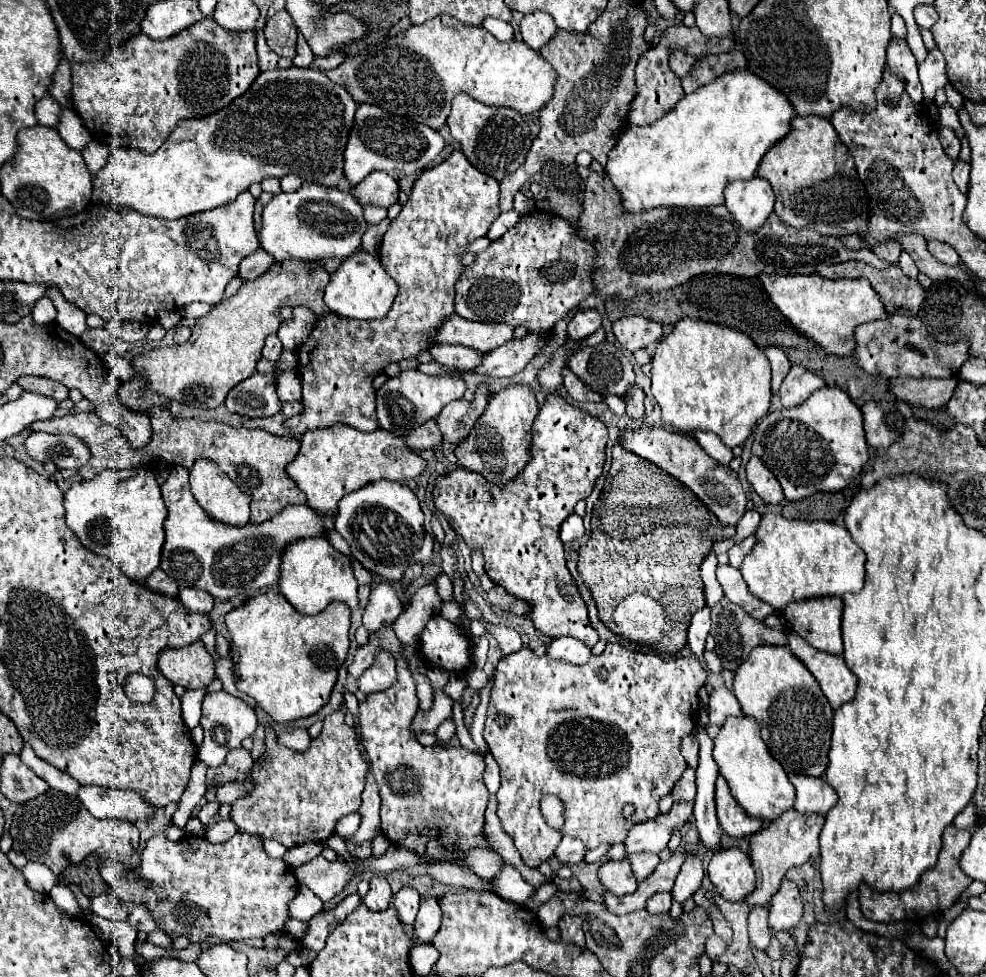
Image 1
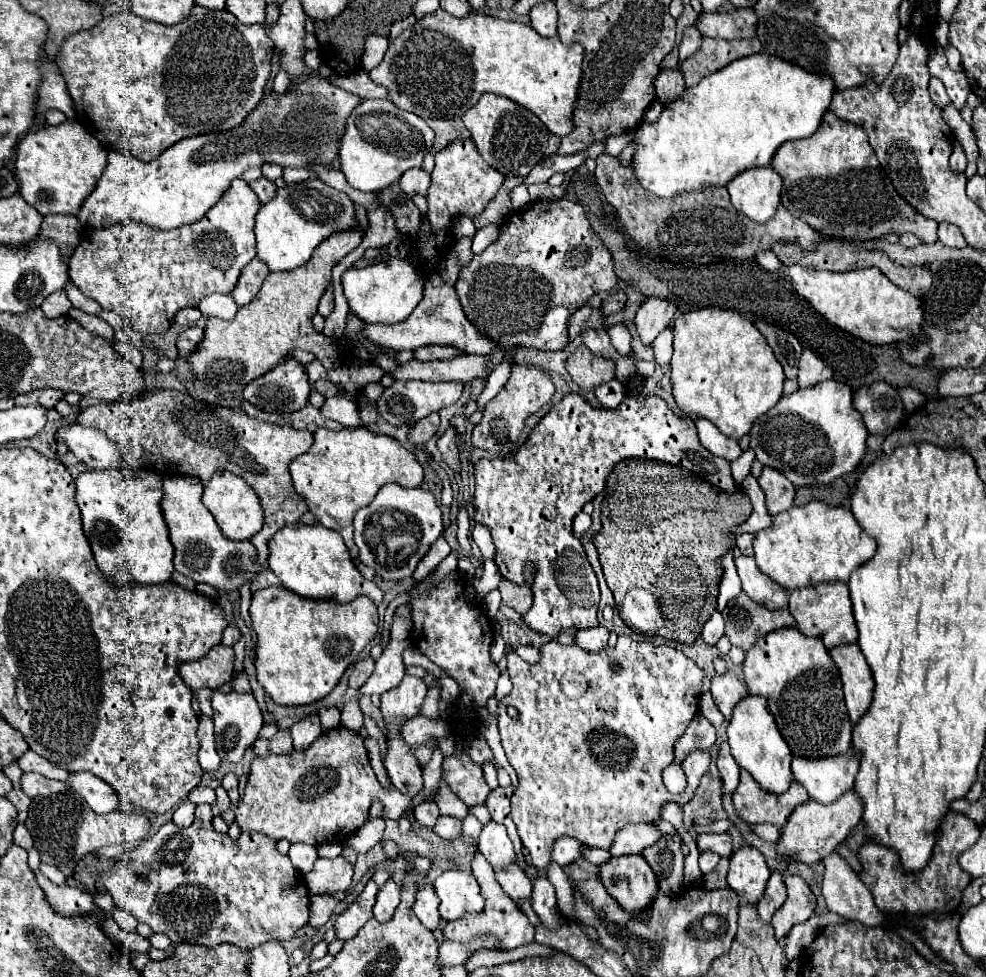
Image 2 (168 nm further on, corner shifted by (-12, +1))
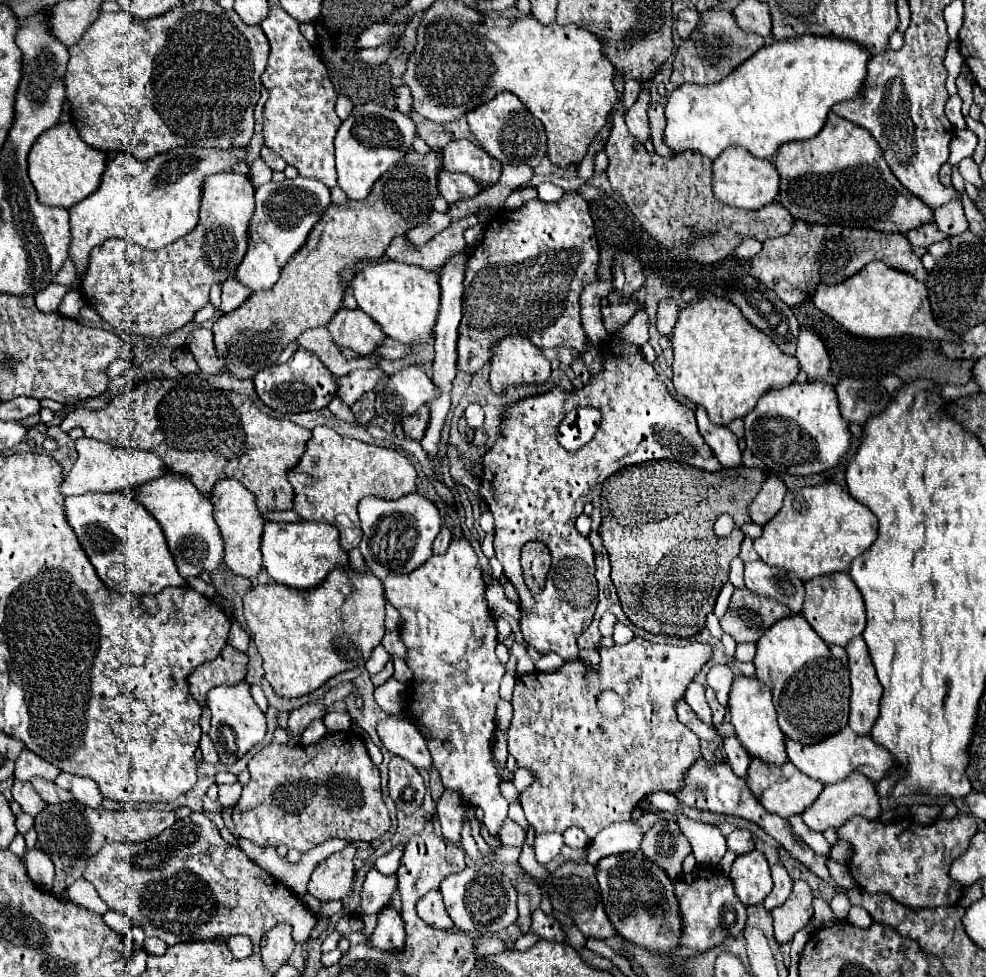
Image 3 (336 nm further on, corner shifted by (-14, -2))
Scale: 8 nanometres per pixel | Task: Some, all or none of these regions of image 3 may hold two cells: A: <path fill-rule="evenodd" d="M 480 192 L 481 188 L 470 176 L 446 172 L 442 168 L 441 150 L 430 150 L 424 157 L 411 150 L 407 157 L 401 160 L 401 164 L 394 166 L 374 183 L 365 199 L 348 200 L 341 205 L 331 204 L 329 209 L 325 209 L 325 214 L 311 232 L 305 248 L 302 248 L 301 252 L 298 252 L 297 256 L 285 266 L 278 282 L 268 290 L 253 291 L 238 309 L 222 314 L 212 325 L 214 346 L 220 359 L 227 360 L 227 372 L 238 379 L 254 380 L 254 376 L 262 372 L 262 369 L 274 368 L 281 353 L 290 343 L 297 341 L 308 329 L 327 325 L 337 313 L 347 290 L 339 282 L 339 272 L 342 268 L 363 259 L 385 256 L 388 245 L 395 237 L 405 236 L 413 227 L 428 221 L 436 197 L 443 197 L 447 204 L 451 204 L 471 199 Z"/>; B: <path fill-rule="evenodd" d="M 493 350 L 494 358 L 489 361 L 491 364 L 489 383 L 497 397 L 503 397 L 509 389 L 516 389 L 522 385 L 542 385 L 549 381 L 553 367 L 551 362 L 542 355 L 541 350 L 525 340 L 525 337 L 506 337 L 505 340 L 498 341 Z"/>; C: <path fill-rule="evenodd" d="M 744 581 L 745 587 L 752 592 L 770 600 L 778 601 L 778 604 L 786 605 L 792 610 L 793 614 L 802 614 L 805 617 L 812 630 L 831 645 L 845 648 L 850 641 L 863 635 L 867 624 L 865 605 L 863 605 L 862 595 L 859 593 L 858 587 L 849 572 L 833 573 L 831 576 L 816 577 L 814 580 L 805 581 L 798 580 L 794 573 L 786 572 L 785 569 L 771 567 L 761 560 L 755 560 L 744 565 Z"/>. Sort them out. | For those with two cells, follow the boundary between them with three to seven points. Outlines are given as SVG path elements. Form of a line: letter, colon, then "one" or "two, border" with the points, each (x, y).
A: two, border (442, 168), (434, 175), (434, 186), (439, 195)
B: one
C: two, border (804, 583), (804, 598), (799, 610), (800, 613)

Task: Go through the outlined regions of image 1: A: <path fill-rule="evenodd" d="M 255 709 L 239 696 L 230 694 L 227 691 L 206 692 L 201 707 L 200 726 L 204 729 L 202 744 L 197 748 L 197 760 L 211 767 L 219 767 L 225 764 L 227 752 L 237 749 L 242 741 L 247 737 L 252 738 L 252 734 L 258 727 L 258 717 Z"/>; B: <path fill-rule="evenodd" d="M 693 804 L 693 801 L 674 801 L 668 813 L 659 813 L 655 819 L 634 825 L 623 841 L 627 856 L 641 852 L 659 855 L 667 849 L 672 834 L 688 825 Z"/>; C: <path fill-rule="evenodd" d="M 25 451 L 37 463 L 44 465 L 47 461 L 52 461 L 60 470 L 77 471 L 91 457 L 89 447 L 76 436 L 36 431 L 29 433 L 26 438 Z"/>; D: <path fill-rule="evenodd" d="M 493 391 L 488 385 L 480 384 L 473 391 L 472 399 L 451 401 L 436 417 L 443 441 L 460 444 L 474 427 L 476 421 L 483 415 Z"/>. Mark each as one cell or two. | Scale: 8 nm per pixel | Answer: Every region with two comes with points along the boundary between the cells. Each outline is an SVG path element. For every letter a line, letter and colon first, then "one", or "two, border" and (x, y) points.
A: one
B: one
C: one
D: one

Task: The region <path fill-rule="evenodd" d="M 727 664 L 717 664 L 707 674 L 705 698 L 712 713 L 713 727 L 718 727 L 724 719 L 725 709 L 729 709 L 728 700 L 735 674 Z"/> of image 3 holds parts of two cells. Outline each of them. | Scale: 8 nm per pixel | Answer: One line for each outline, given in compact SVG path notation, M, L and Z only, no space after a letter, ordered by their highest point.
M717 664L707 674L707 686L713 689L714 696L722 708L729 709L728 700L735 674L727 664Z
M710 686L705 687L705 698L711 709L713 727L718 727L724 719L725 708L722 708L722 705L718 703Z

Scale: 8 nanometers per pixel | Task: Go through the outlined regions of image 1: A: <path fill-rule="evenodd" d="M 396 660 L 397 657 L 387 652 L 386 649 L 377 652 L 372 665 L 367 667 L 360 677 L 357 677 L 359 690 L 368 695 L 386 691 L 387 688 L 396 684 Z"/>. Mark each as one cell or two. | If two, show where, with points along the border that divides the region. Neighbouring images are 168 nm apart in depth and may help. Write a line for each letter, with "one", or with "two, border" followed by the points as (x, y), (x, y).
A: one

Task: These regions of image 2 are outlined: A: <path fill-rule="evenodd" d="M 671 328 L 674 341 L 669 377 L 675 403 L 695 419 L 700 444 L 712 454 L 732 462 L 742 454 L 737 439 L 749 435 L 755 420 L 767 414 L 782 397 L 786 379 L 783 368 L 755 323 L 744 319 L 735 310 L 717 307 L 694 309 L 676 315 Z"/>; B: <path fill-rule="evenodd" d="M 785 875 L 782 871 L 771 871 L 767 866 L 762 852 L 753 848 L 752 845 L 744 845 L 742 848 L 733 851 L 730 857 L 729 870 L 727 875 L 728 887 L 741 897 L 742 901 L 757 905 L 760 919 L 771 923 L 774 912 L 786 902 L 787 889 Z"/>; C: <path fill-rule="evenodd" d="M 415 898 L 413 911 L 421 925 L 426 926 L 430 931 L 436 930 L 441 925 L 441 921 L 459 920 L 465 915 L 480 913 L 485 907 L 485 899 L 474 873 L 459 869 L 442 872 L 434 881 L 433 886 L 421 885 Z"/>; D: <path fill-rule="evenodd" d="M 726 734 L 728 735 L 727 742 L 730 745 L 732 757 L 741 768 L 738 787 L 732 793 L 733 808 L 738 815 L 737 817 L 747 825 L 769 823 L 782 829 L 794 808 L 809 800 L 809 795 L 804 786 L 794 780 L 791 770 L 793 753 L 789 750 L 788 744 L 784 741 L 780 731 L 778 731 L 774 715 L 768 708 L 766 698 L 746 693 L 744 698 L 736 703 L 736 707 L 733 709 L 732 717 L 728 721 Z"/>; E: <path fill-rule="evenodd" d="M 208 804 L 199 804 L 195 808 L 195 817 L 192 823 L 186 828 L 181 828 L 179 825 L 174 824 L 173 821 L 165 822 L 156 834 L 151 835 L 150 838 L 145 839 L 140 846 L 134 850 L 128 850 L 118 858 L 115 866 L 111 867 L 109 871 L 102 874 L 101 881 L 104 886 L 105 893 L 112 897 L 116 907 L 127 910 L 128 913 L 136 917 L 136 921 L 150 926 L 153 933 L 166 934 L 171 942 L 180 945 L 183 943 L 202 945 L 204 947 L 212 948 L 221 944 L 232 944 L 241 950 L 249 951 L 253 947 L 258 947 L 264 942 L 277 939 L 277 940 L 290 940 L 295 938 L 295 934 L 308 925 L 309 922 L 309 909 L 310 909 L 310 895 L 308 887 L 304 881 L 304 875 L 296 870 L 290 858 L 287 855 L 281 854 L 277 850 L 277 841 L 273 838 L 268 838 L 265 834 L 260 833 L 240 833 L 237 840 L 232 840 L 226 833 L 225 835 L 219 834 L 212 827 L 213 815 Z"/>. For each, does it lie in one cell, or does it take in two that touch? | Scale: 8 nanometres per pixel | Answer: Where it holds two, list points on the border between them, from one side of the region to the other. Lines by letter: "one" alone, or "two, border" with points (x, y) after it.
A: two, border (694, 418), (696, 416), (706, 417), (723, 433), (736, 439)
B: two, border (771, 871), (765, 889), (757, 904)
C: two, border (433, 885), (440, 901), (438, 911), (442, 920)
D: two, border (741, 769), (745, 769), (768, 792), (780, 793), (794, 780)
E: one

